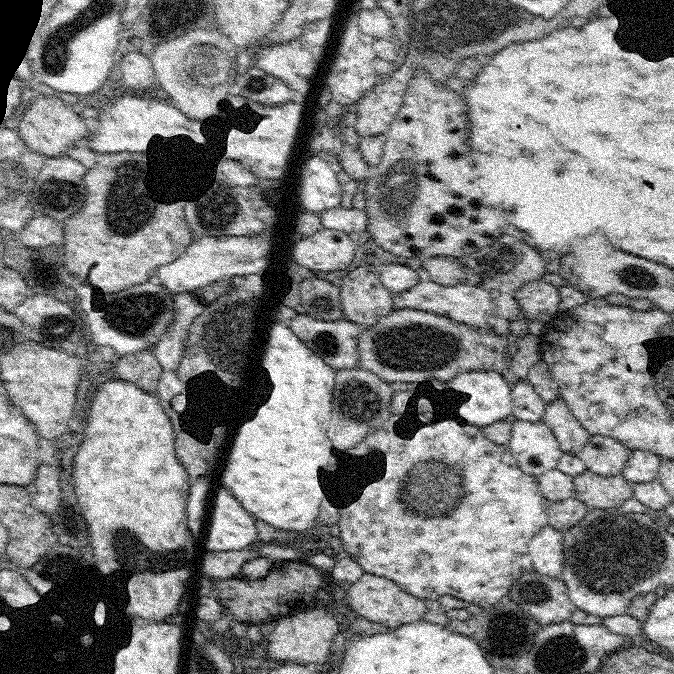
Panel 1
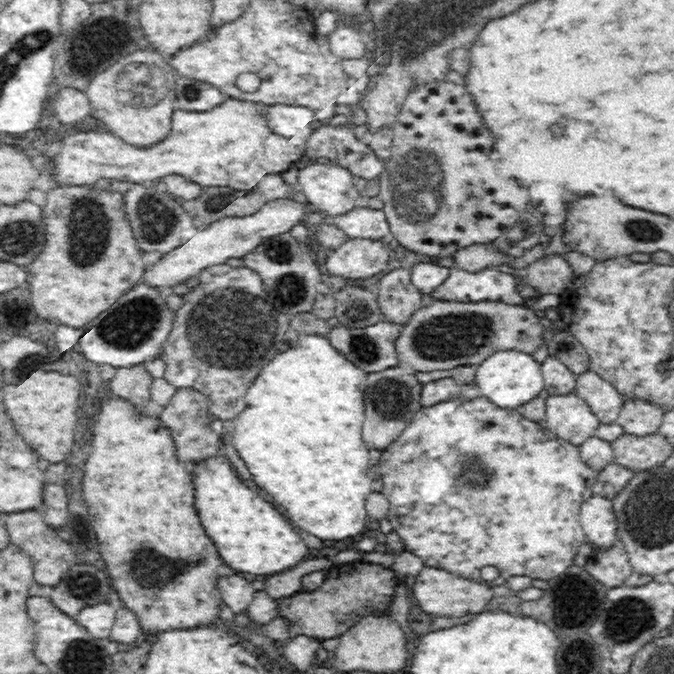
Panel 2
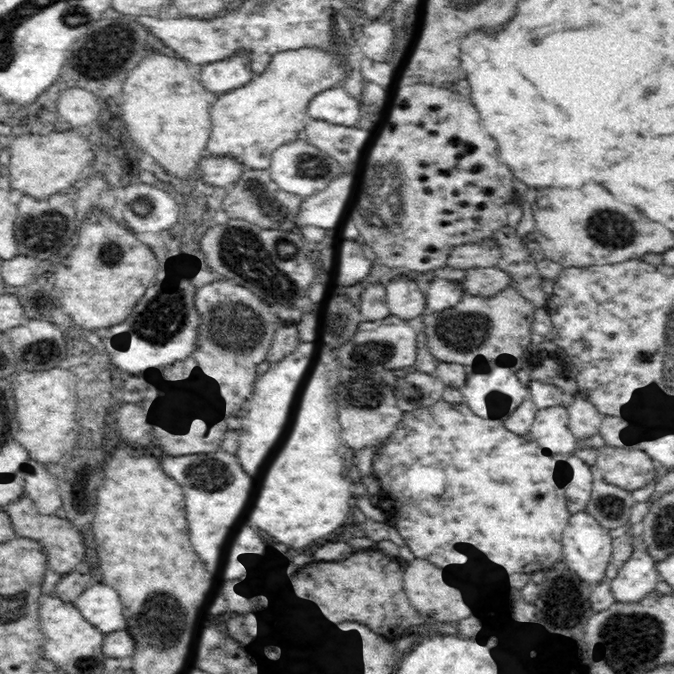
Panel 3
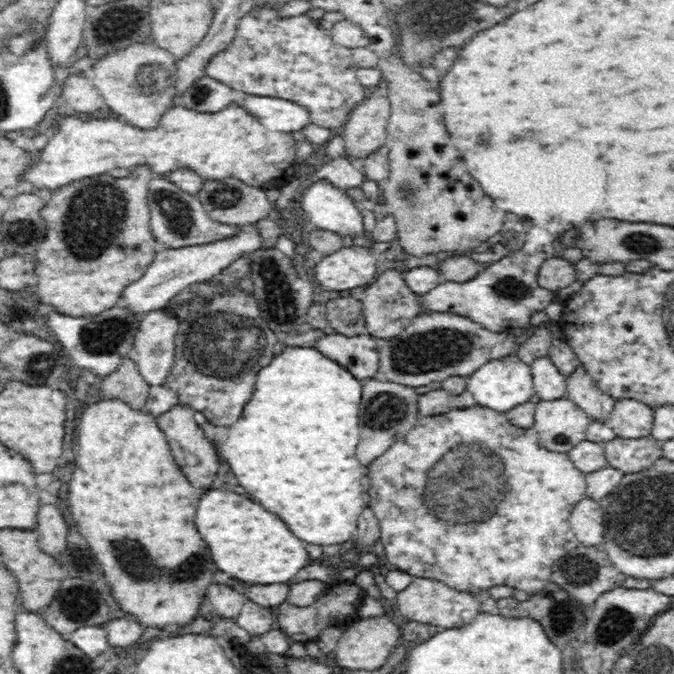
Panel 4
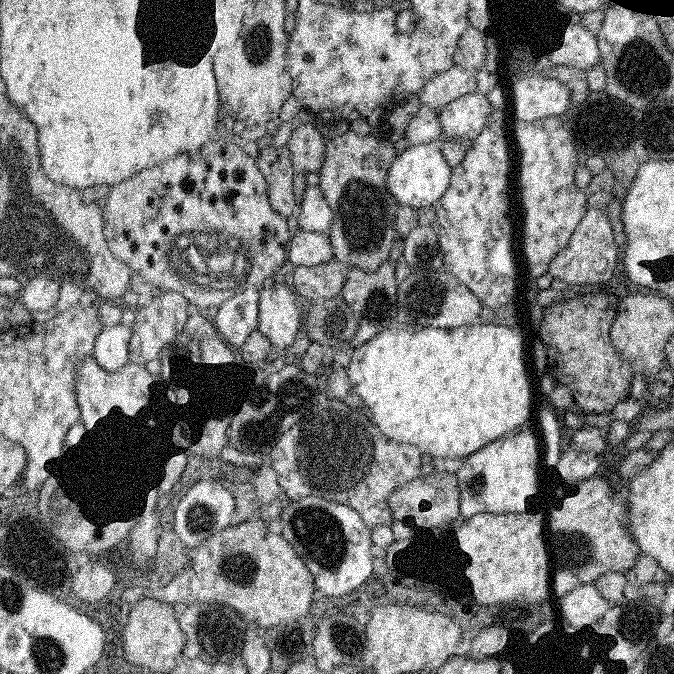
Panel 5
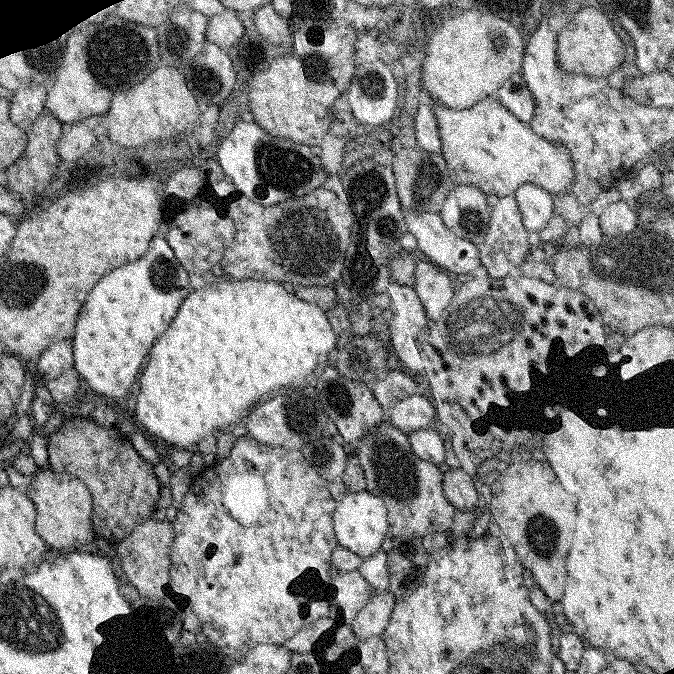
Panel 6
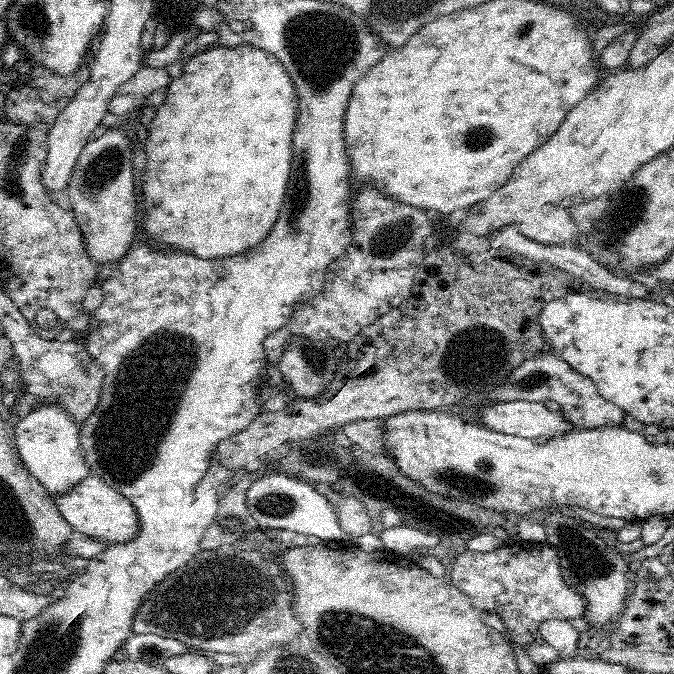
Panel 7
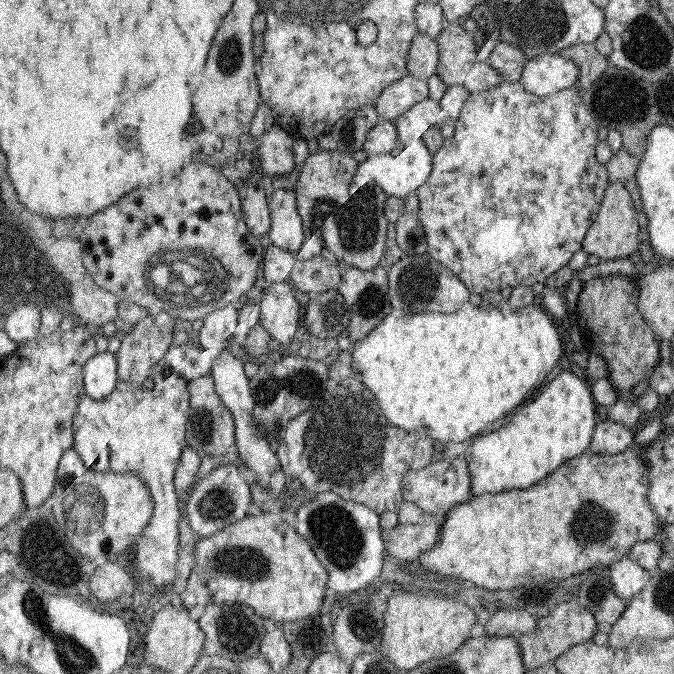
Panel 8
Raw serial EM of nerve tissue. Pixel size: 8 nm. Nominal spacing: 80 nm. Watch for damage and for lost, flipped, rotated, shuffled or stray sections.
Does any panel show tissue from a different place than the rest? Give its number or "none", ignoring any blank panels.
7

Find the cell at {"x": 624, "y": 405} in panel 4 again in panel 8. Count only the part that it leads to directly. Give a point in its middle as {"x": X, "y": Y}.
{"x": 422, "y": 62}

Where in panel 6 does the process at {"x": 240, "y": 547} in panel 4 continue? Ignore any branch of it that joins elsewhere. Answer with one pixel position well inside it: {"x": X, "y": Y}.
{"x": 133, "y": 305}

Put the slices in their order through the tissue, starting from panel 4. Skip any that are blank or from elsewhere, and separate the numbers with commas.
4, 1, 2, 8, 5, 6, 3

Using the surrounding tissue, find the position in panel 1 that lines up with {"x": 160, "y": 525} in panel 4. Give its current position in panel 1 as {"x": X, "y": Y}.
{"x": 155, "y": 510}

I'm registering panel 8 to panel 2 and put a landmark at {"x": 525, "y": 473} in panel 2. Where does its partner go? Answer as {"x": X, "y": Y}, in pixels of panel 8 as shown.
{"x": 494, "y": 148}

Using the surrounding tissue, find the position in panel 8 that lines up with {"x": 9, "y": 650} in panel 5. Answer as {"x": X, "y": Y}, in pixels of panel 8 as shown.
{"x": 32, "y": 656}

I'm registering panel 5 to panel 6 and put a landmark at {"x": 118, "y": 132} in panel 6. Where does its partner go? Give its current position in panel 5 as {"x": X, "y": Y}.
{"x": 448, "y": 635}

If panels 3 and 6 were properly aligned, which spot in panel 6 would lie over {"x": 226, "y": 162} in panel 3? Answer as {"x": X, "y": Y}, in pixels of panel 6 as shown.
{"x": 444, "y": 137}

